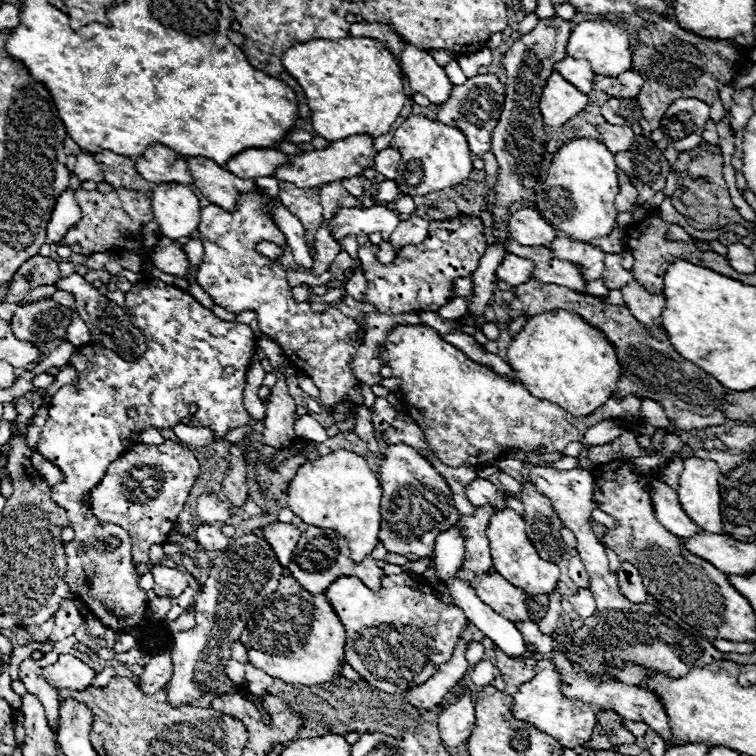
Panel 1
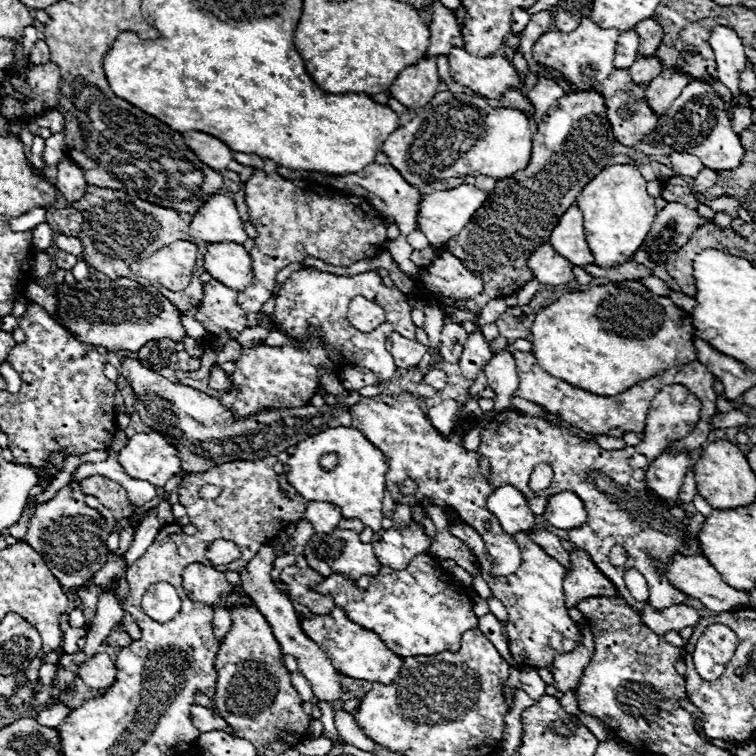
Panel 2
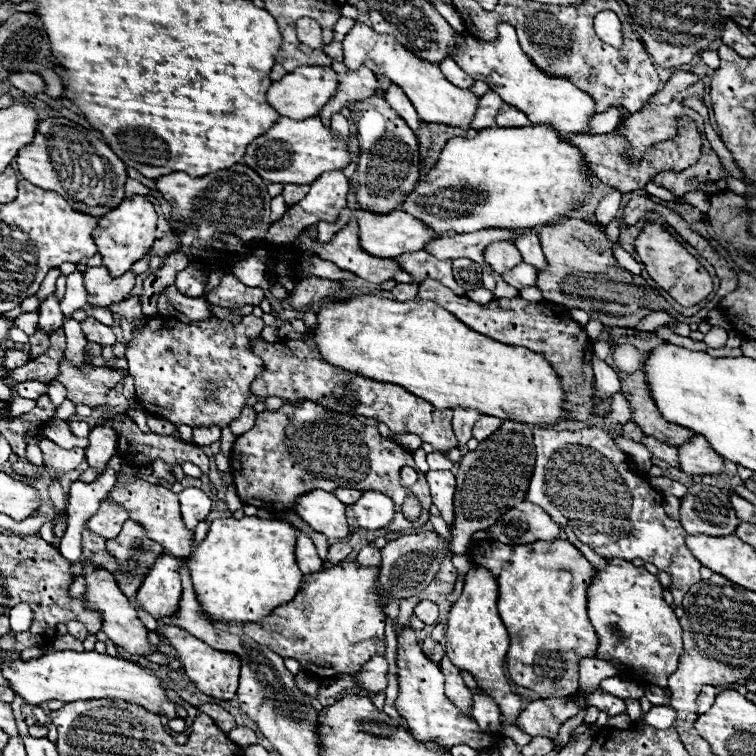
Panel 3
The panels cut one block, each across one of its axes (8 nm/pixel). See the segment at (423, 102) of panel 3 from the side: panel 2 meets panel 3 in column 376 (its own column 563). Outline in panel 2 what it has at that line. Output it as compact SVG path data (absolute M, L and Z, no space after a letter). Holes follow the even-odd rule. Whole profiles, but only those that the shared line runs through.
M582 18L580 26L568 34L558 32L558 30L542 34L534 44L532 56L538 64L558 70L578 90L588 90L588 88L594 88L596 84L600 84L602 80L606 80L610 76L610 72L614 70L612 60L614 60L618 36L620 36L618 30L598 28L590 18Z

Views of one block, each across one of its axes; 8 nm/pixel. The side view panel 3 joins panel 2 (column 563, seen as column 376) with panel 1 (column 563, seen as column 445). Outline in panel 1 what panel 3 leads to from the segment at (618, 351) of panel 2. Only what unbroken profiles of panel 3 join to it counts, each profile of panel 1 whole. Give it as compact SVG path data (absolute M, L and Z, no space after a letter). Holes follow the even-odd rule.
M568 310L532 316L512 338L506 362L510 362L514 376L532 396L544 398L574 416L586 416L612 398L620 378L620 362L610 340L576 312Z

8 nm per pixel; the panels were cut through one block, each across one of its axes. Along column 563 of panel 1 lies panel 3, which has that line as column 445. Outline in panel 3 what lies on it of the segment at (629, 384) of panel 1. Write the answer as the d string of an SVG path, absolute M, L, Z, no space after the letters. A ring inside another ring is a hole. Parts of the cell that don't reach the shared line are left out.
M426 280L420 284L418 298L436 302L438 306L452 312L460 322L464 322L466 326L470 326L472 330L476 330L488 338L494 338L502 344L526 346L532 352L544 354L546 360L552 362L552 368L556 370L556 374L562 380L562 386L564 386L566 398L568 398L566 410L570 412L572 422L582 422L582 420L590 420L594 416L610 414L612 398L606 398L606 400L596 398L596 384L594 384L594 374L592 374L592 356L594 356L592 340L588 338L584 328L572 320L572 316L566 308L558 306L558 312L548 312L550 310L548 302L530 304L526 300L514 298L512 300L514 312L508 312L508 298L496 298L488 304L478 304L478 302L468 300L466 296L456 296L452 290L446 290L446 286L442 286L440 282L434 282L434 280Z

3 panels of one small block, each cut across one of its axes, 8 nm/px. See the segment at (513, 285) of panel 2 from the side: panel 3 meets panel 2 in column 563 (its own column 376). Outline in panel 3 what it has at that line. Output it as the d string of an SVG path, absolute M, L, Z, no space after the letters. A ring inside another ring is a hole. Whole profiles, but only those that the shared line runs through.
M366 98L366 102L358 102L350 110L352 120L356 120L360 144L360 158L352 176L356 202L362 206L362 210L374 214L400 210L404 198L414 190L420 178L420 154L416 134L406 126L406 122L402 122L402 118L398 118L398 114L394 114L384 98Z

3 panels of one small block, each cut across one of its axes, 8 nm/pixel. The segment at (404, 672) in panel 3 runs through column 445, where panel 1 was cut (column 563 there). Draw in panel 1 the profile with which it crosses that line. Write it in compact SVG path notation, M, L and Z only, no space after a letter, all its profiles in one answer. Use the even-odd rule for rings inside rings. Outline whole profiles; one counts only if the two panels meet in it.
M540 660L536 664L536 676L530 682L526 682L526 686L518 688L518 692L514 694L512 714L518 720L530 722L538 726L538 730L558 738L558 742L562 742L564 748L576 748L576 746L586 744L592 738L592 728L596 722L594 712L588 704L576 698L570 700L562 694L562 676L554 668L552 660Z

